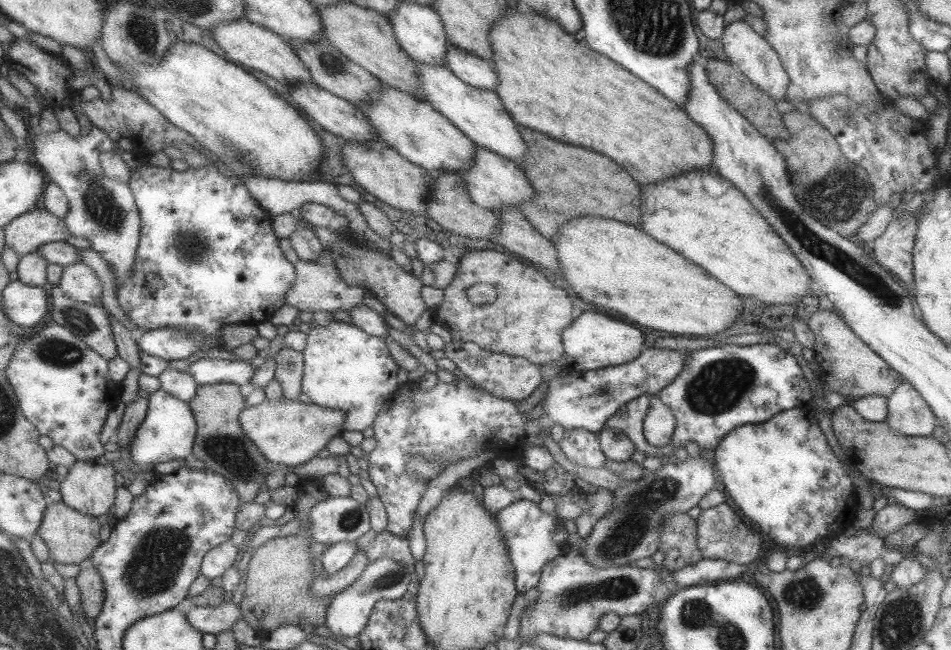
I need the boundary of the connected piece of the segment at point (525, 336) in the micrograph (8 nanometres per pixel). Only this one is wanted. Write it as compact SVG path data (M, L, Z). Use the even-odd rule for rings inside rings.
M497 250L468 251L458 261L454 280L443 288L444 298L438 308L434 309L434 320L445 327L455 340L475 342L492 352L521 356L537 365L546 364L550 360L564 359L561 334L574 320L574 308L568 294L562 288L556 288L544 276L546 275L535 266L510 254ZM486 284L492 284L496 290L488 290Z

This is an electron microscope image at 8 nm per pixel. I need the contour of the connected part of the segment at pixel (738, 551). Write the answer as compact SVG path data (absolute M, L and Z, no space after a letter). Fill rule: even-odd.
M727 503L704 509L696 519L697 542L702 552L702 557L744 565L748 565L756 560L762 550L763 536L756 532L754 527L751 528L742 521L743 519Z

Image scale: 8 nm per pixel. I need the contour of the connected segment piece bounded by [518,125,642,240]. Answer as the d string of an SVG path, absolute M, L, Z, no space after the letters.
M518 125L518 130L528 146L521 166L536 190L530 199L522 201L518 207L542 236L553 240L566 221L584 215L606 216L628 224L640 224L640 186L614 160L582 146L558 142L522 125Z

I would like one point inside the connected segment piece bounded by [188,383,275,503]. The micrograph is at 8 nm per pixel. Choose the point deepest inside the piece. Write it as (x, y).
(221, 443)

